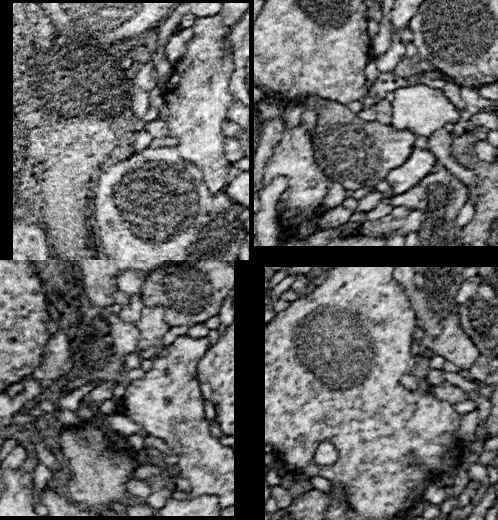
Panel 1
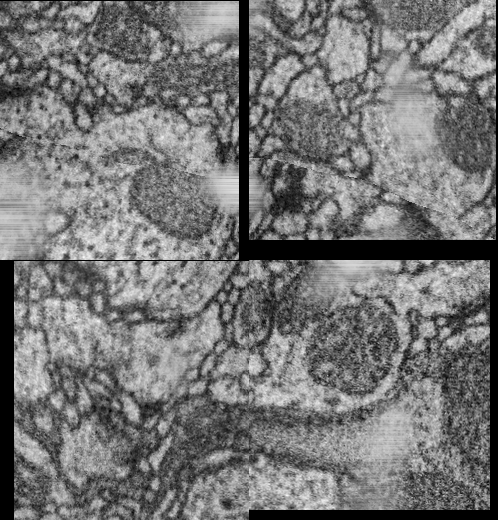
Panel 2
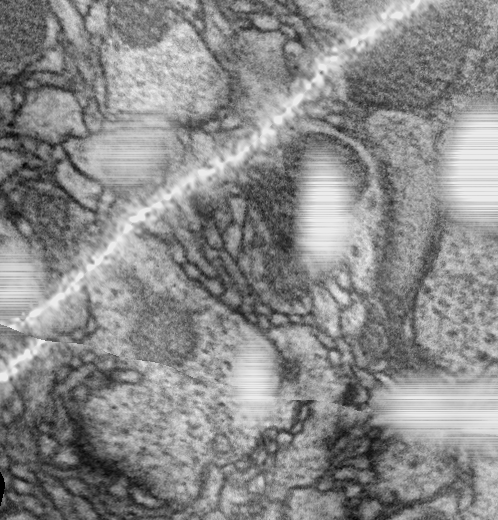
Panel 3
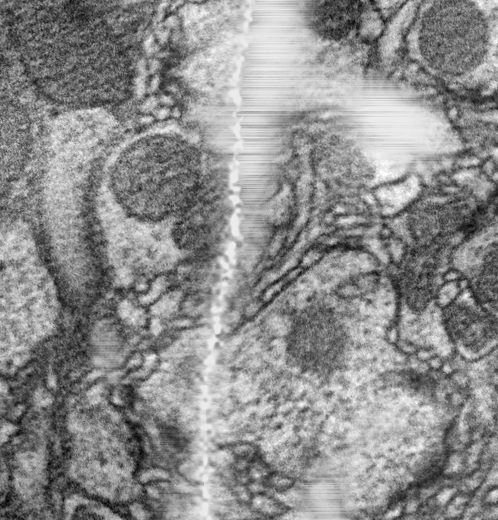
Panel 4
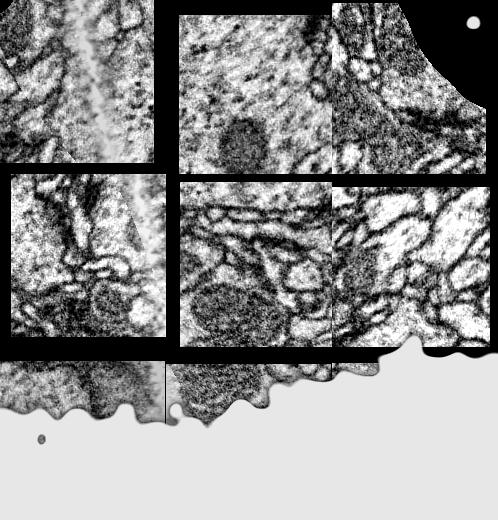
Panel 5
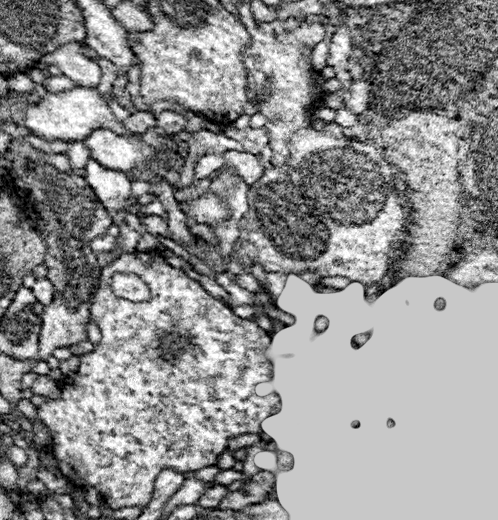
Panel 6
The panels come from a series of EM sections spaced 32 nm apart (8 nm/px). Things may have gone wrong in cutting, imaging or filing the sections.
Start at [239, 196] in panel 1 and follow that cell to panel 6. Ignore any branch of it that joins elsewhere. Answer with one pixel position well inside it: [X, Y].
[247, 167]

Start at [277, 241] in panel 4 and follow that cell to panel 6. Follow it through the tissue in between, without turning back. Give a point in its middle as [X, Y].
[196, 229]

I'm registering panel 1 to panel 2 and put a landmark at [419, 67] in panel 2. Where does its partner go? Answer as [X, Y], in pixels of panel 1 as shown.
[388, 34]

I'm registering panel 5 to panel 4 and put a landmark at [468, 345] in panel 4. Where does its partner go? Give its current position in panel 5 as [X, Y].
[343, 9]

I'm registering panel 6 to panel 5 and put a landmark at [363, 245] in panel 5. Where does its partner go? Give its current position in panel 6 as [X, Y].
[141, 178]

